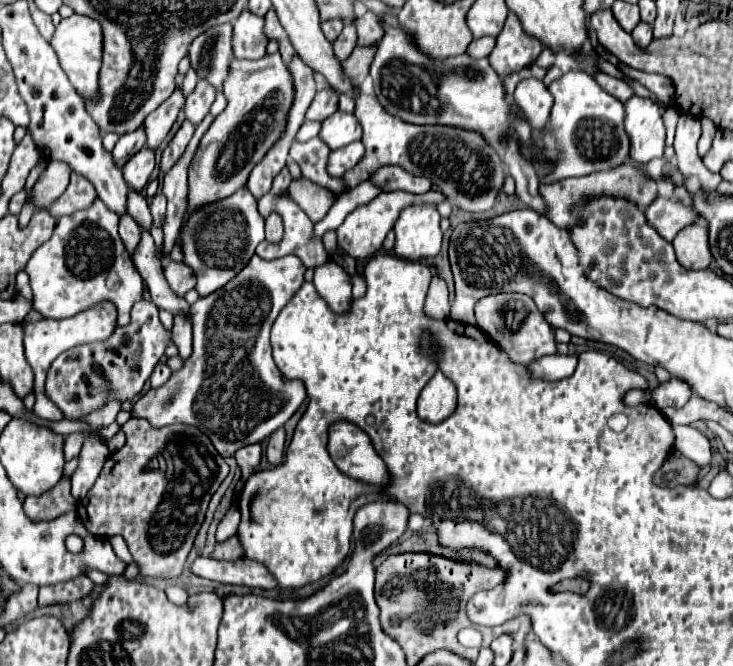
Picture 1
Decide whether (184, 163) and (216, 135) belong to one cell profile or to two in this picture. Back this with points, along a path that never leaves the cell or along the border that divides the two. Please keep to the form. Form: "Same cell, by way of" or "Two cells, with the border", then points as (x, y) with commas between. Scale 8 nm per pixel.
Two cells, with the border (188, 213), (189, 168), (202, 137), (206, 134), (215, 118)

